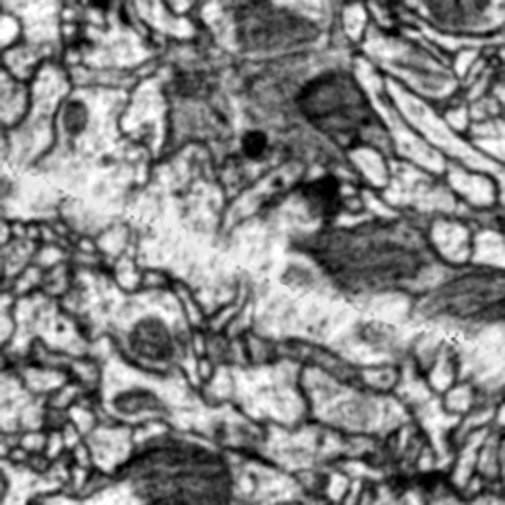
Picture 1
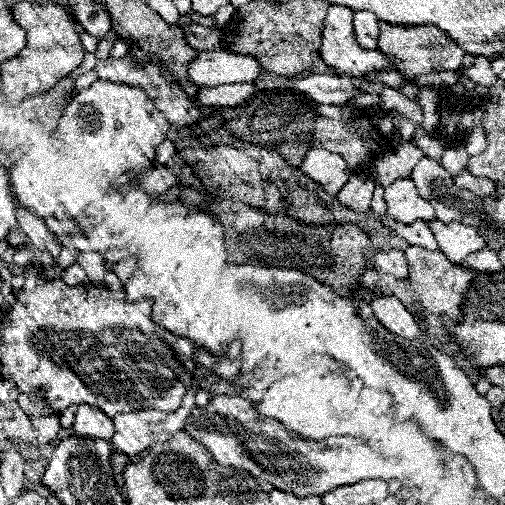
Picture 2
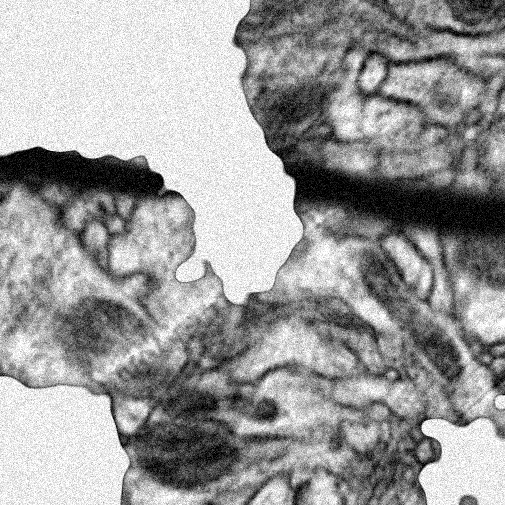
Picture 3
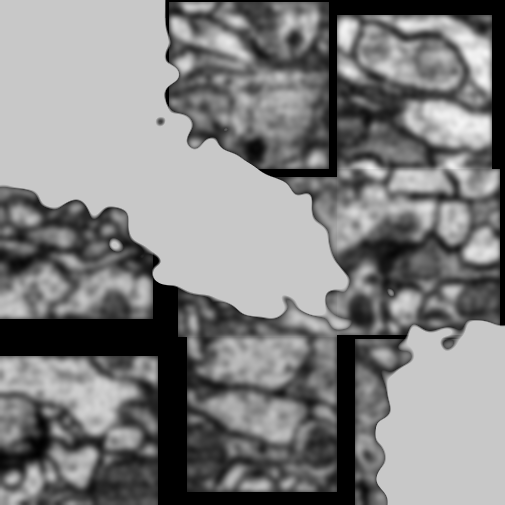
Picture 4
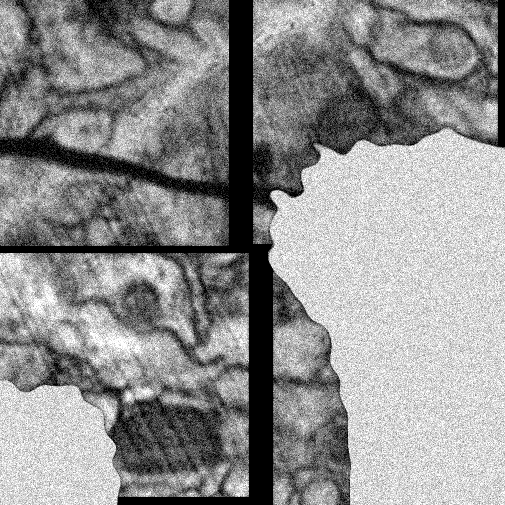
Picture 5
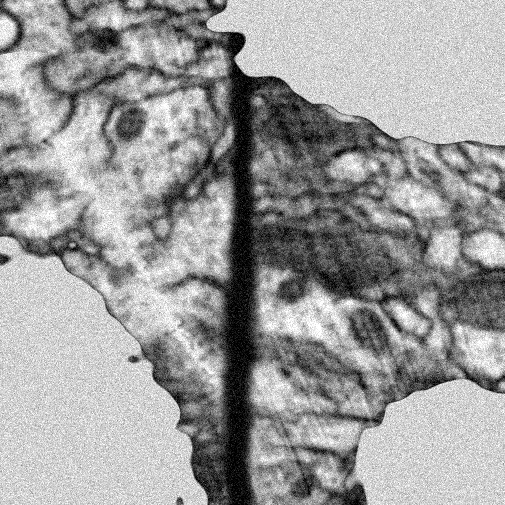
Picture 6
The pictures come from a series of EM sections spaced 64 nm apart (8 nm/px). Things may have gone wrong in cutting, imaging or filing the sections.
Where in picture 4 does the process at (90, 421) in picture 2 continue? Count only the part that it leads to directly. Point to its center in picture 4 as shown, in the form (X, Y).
(76, 465)

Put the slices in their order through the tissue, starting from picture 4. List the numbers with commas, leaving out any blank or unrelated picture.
4, 5, 1, 6, 3, 2

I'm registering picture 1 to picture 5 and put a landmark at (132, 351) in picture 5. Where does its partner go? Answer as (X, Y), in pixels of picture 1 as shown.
(145, 386)

